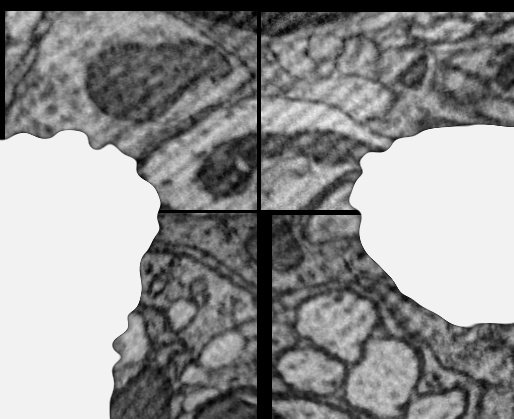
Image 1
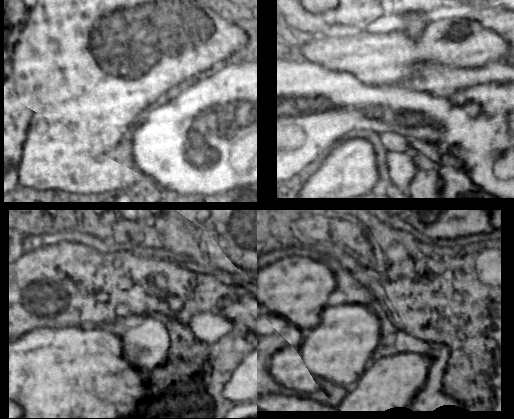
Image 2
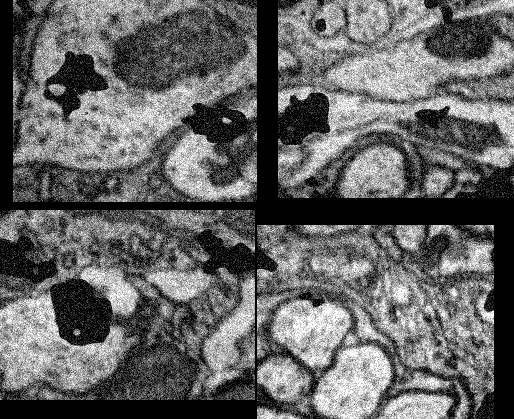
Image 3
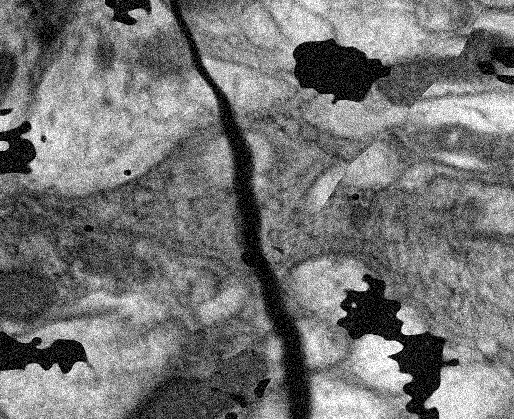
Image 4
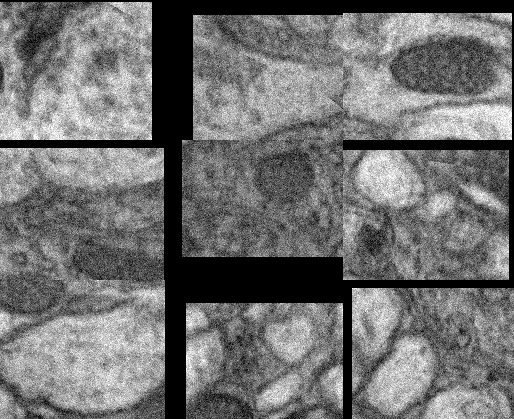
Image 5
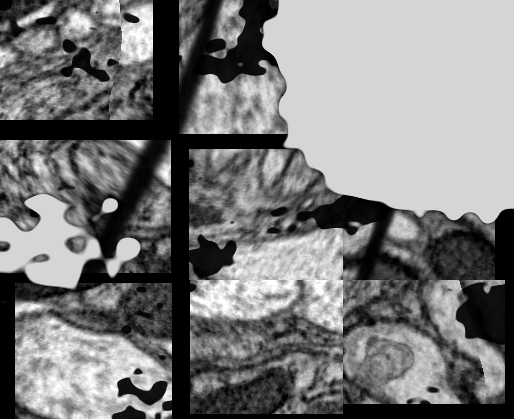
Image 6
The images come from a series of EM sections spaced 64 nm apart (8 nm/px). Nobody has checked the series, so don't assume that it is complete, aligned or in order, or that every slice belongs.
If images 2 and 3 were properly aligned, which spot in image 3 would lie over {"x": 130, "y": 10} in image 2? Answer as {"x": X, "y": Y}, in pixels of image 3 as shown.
{"x": 150, "y": 26}

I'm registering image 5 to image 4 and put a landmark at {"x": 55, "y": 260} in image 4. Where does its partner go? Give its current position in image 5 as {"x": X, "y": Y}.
{"x": 62, "y": 269}

